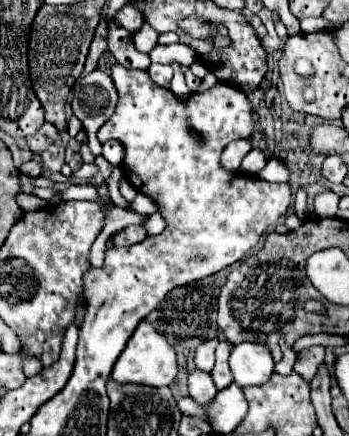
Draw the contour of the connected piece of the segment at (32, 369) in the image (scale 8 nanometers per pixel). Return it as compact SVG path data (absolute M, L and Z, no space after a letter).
M26 356L24 358L24 364L22 364L22 370L24 370L24 374L26 374L26 378L32 378L32 376L36 376L38 372L42 372L42 362L38 360L38 358L34 358L34 356Z

